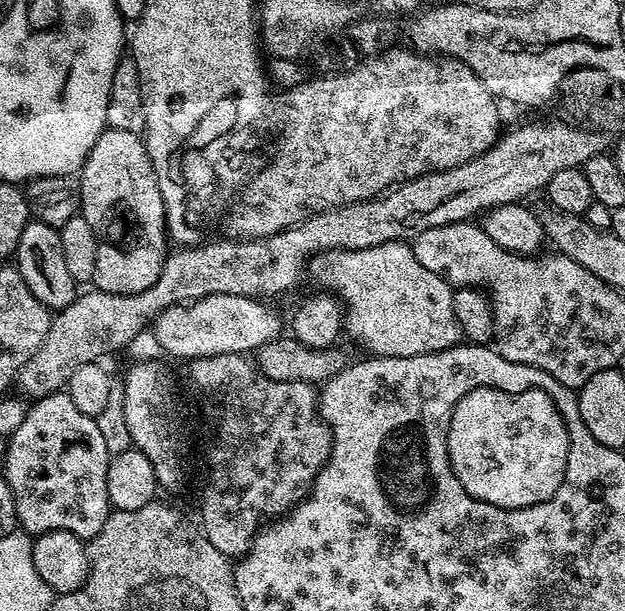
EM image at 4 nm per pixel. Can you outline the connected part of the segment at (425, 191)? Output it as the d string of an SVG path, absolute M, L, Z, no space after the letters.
M559 120L556 124L523 124L512 132L504 131L496 140L495 145L477 158L465 162L456 168L444 172L430 172L388 188L382 196L374 196L371 200L342 204L340 208L330 208L327 212L318 212L308 220L303 220L291 228L281 230L272 236L260 240L245 240L242 238L226 238L204 242L194 246L183 246L172 251L161 270L161 278L149 286L149 290L141 290L137 294L113 294L98 290L87 290L84 294L76 295L75 301L69 306L58 309L52 315L49 334L45 334L45 342L21 366L17 388L24 397L32 401L45 398L54 392L66 389L69 378L81 366L102 361L102 356L110 352L119 352L126 349L137 338L137 334L144 331L167 308L175 304L189 304L192 300L200 300L215 294L237 294L238 296L253 296L256 298L271 298L287 292L299 280L299 275L305 272L309 261L321 252L342 250L356 252L365 250L369 246L381 246L390 240L410 241L420 232L445 226L446 224L461 224L478 217L489 208L496 208L502 204L514 204L522 201L523 196L530 192L546 189L549 178L557 174L557 170L582 168L583 164L594 156L602 156L608 151L608 133L603 130L590 130L574 128L571 124Z

